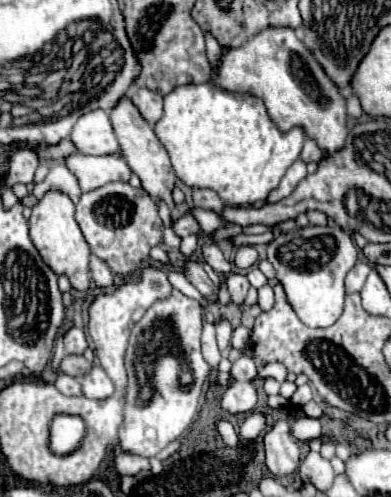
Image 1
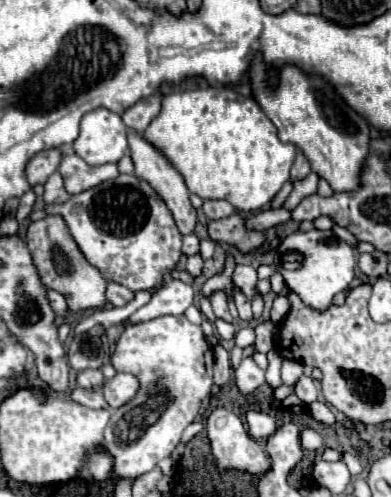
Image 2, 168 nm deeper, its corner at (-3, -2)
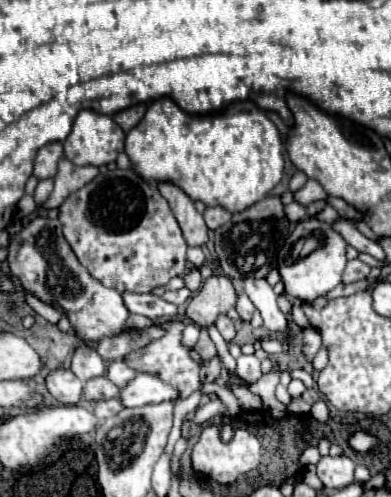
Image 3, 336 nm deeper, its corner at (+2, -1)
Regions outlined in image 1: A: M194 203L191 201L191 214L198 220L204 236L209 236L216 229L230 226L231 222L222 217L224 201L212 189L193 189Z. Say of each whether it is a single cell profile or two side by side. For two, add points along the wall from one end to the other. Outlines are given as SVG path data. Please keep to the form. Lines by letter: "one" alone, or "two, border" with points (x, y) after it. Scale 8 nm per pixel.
A: two, border (192, 207), (216, 210), (220, 213)

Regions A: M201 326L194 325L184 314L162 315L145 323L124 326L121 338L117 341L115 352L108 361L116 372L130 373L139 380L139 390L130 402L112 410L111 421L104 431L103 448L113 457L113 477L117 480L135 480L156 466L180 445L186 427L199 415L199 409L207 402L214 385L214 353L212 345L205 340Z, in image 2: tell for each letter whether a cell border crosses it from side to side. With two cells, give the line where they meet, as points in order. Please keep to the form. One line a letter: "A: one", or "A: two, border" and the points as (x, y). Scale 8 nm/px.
A: one

